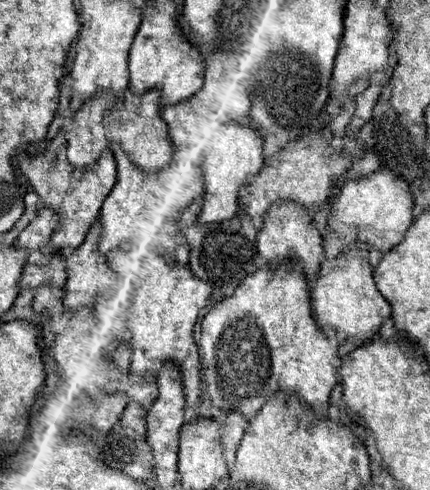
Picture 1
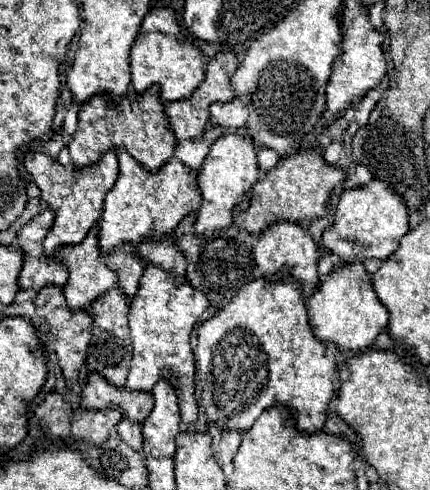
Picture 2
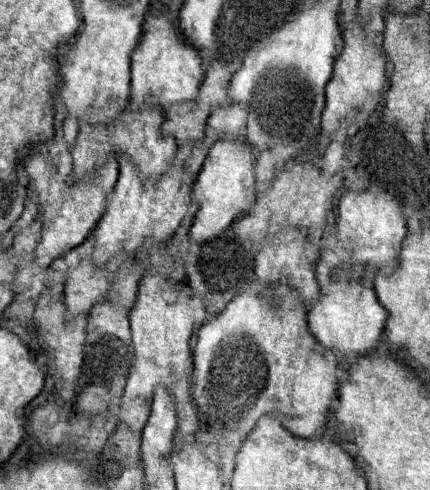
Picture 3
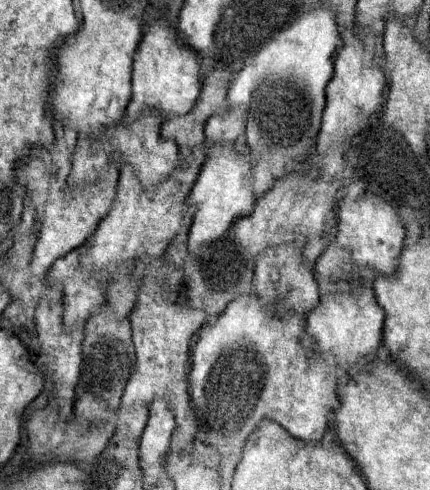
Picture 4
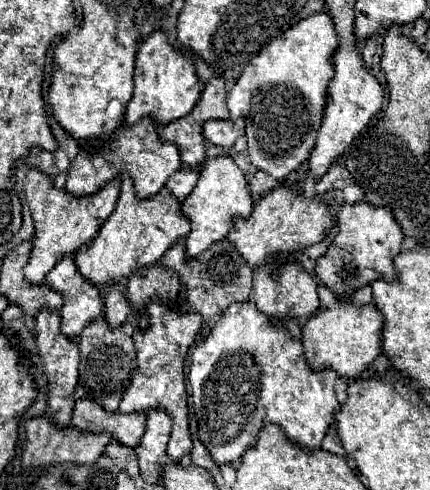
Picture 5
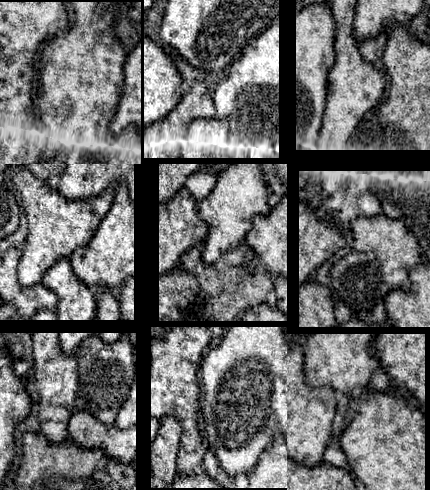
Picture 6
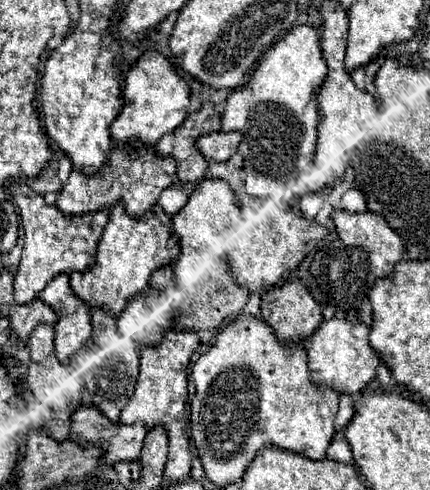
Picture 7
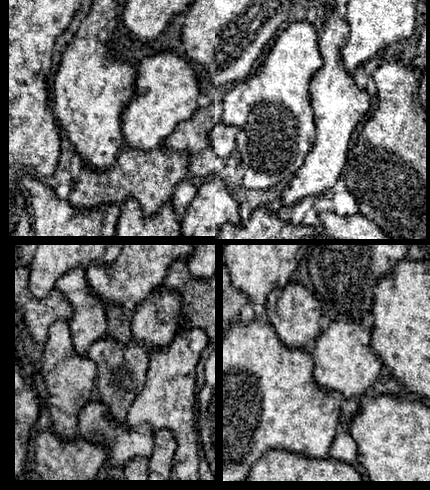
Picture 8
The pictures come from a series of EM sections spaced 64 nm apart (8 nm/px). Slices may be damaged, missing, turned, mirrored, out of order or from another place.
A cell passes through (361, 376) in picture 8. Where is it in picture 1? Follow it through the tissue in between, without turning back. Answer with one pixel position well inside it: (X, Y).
(343, 294)

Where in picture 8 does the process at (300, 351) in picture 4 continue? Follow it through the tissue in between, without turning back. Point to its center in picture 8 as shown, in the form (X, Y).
(254, 395)

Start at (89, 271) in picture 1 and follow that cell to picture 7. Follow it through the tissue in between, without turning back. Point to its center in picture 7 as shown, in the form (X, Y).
(74, 323)

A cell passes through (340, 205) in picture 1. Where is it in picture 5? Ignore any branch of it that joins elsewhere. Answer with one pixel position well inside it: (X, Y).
(369, 238)

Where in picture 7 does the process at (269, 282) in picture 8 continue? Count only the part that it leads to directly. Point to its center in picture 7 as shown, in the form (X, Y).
(263, 254)

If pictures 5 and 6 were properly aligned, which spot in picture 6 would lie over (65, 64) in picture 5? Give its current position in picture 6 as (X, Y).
(56, 65)

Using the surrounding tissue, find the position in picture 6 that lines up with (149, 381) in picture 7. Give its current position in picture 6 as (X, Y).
(159, 382)

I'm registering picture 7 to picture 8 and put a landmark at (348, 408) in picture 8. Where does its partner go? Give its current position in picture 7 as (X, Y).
(345, 414)

